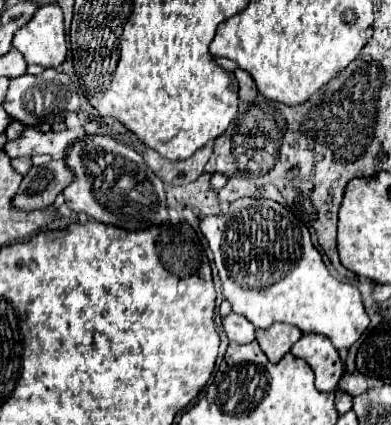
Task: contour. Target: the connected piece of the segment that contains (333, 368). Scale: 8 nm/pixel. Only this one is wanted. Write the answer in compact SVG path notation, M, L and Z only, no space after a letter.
M304 334L290 350L294 356L306 360L316 374L316 388L320 392L330 392L336 388L344 374L344 364L338 350L322 334Z

